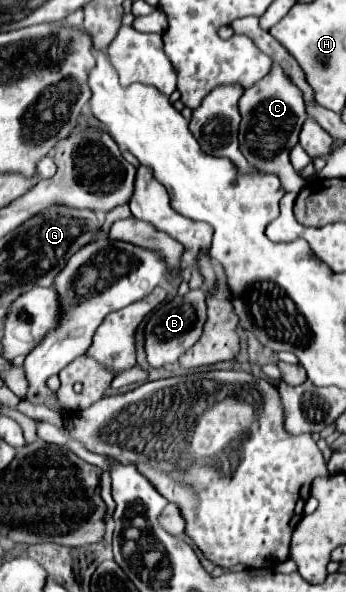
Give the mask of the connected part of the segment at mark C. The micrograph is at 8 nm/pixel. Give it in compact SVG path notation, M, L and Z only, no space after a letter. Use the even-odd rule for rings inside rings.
M272 64L272 70L264 80L256 82L252 88L244 90L240 98L240 152L246 156L246 160L256 166L264 174L276 174L282 180L282 186L286 192L298 192L306 180L296 174L290 162L290 150L298 142L300 128L306 120L306 108L300 88L284 76L284 70L280 64Z

